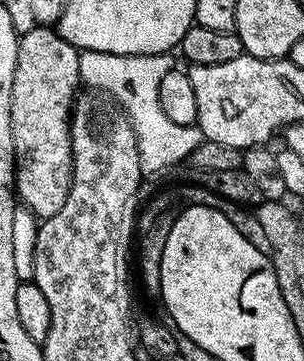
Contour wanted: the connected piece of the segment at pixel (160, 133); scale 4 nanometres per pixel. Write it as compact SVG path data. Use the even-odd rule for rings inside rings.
M99 51L81 53L82 82L124 109L137 136L141 168L149 175L157 175L163 168L182 164L203 139L196 125L171 123L163 107L159 107L159 79L175 67L175 61L171 58L169 53L140 53L134 57Z

